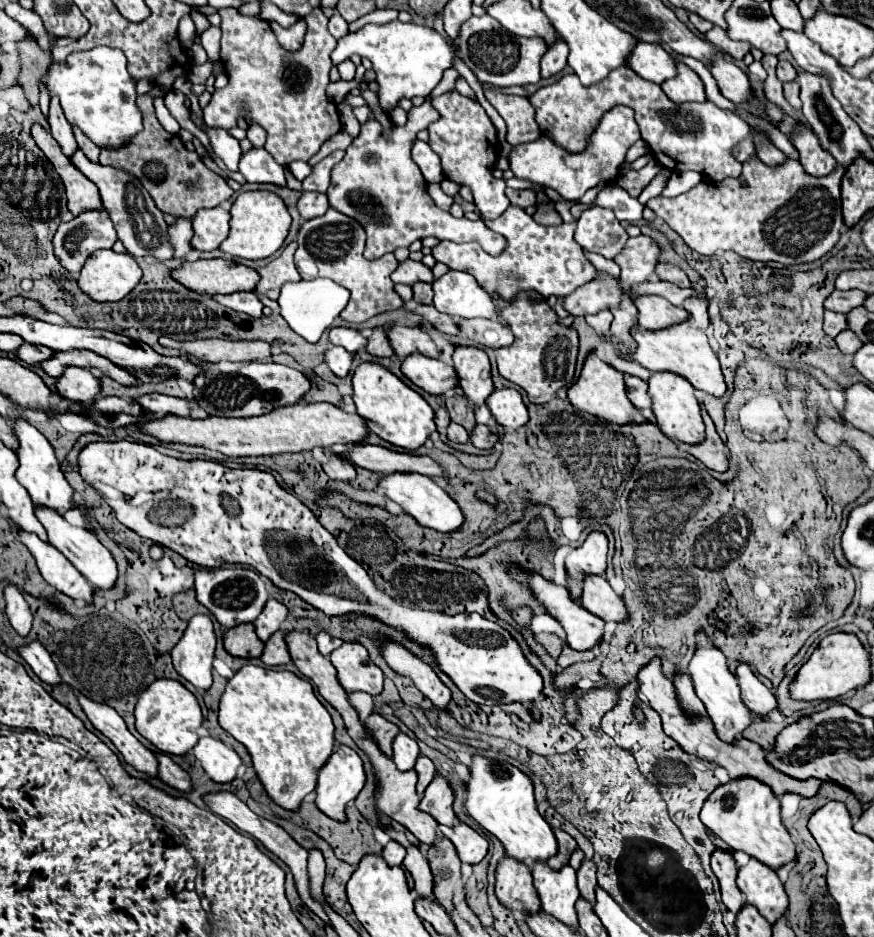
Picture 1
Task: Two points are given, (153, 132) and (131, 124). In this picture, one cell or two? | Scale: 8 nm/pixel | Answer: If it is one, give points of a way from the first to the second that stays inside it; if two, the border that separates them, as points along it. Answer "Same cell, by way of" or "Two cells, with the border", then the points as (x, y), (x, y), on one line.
Two cells, with the border (101, 149), (123, 147), (125, 143), (128, 143), (128, 140), (132, 139), (132, 136), (143, 130), (143, 116), (137, 107), (137, 100)

